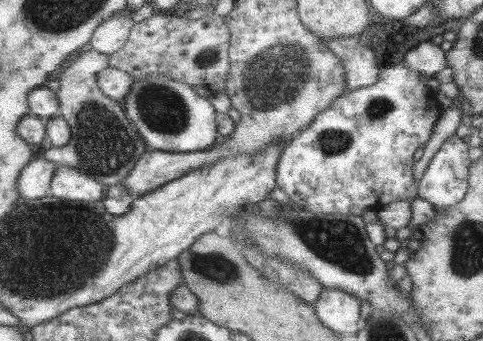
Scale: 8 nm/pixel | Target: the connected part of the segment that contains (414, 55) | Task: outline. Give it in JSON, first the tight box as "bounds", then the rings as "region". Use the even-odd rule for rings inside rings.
{"bounds":[399,40,446,79],"region":[[[428,40],[409,48],[403,56],[400,56],[399,61],[410,70],[416,71],[424,79],[429,79],[446,67],[445,60],[445,51]]]}

